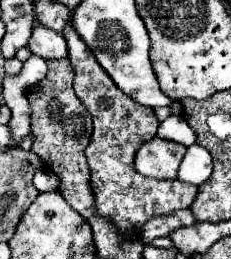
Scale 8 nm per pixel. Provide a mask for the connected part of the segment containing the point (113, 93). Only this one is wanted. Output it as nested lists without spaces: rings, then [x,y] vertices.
[[[69,19],[65,23],[63,37],[67,41],[69,61],[75,69],[75,93],[87,107],[87,111],[93,115],[95,125],[91,143],[85,151],[91,167],[91,187],[97,199],[95,209],[103,217],[111,219],[127,239],[139,239],[143,223],[147,223],[151,217],[169,215],[177,209],[189,207],[197,195],[197,187],[183,183],[179,179],[149,179],[135,171],[135,153],[143,145],[143,141],[155,137],[159,119],[155,117],[153,109],[133,103],[133,99],[129,99],[113,83],[113,79],[103,71],[97,59],[93,59],[93,53],[89,53],[85,41],[77,35],[77,31],[73,31],[73,27],[69,27]]]

